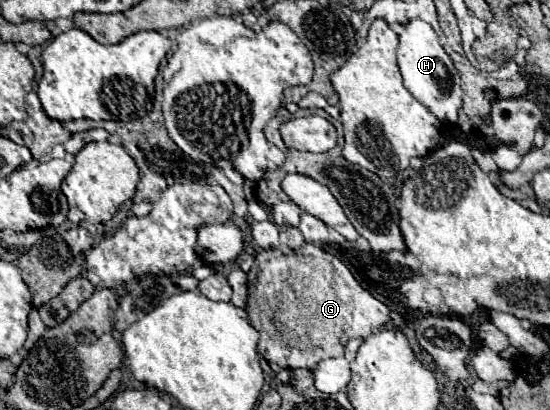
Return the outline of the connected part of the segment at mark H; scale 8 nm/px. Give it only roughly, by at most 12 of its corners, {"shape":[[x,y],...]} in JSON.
{"shape":[[430,24],[404,26],[406,90],[440,122],[458,120],[460,76]]}

